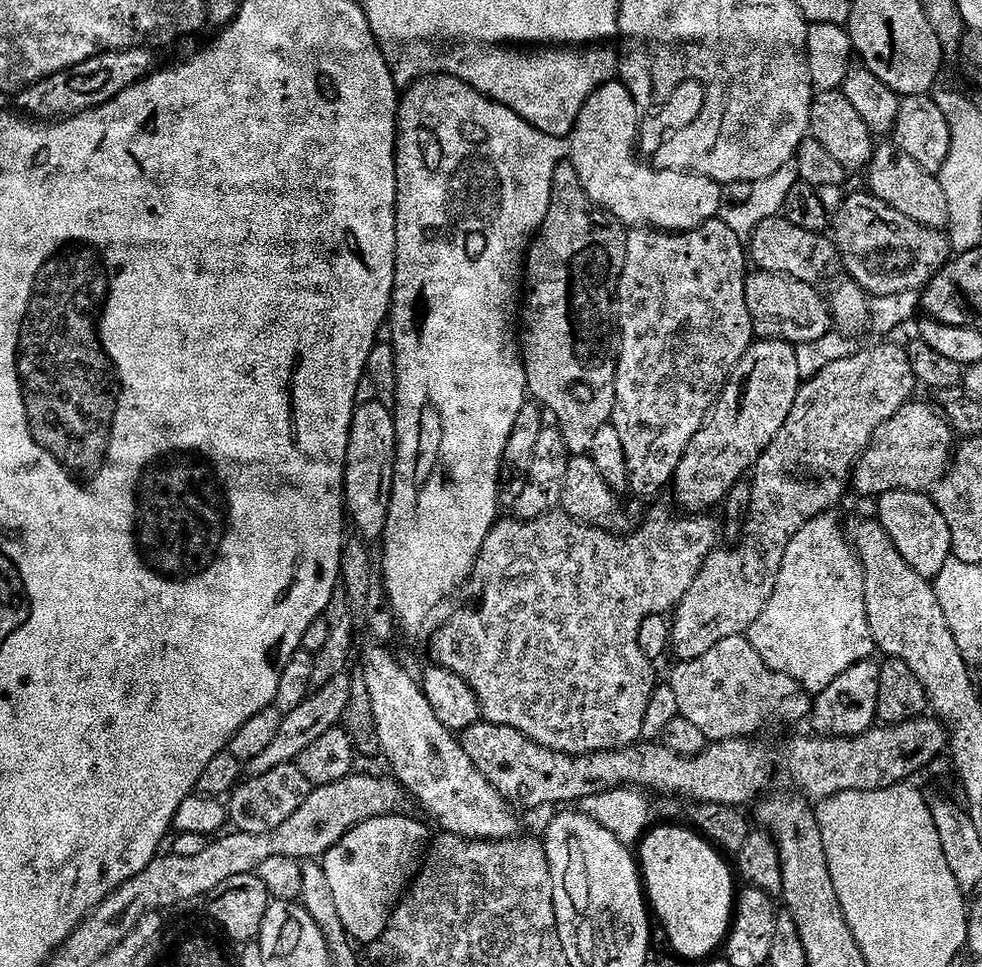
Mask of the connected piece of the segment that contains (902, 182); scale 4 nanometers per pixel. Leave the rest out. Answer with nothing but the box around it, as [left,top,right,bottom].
[866,151,947,229]

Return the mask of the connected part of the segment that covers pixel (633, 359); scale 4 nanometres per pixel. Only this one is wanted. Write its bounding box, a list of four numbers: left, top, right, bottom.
[614,218,754,496]

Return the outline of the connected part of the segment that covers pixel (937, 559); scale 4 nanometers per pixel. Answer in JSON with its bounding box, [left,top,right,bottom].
[878,492,952,578]

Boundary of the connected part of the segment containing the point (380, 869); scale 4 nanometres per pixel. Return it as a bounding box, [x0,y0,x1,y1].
[322,815,426,945]

